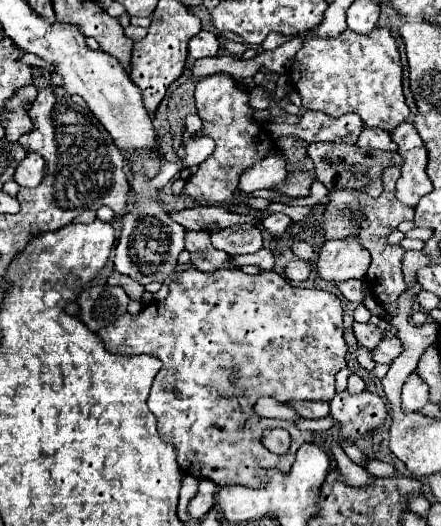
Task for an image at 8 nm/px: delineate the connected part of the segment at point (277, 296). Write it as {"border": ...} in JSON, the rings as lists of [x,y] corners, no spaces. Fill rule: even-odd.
{"border":[[[230,265],[212,273],[196,267],[182,271],[172,283],[164,301],[152,301],[136,315],[122,315],[108,327],[96,331],[110,353],[118,355],[152,355],[162,361],[162,371],[156,375],[148,407],[156,415],[158,433],[166,443],[172,443],[178,453],[182,471],[196,479],[210,479],[216,485],[244,485],[250,489],[262,487],[258,469],[276,469],[290,473],[296,451],[304,443],[314,441],[312,431],[300,431],[294,423],[280,419],[262,419],[254,413],[260,397],[274,397],[280,403],[288,401],[330,401],[336,393],[334,377],[346,367],[346,343],[342,325],[340,299],[322,289],[296,289],[278,273],[246,275]],[[282,427],[292,435],[290,451],[284,455],[270,453],[260,445],[264,429]]]}

